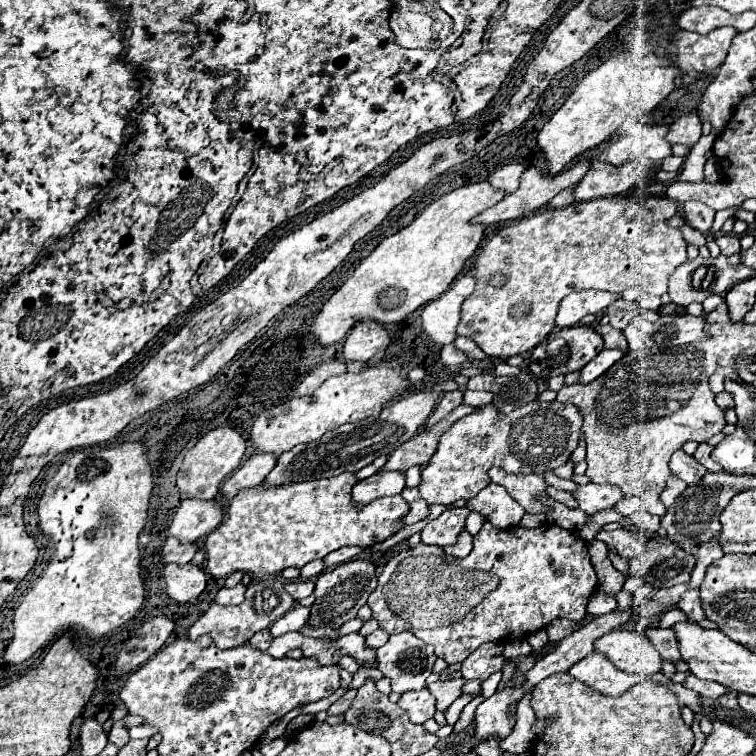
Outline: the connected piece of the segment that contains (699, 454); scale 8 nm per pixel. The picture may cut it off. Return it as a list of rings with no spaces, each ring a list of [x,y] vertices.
[[[700,443],[698,445],[698,449],[696,449],[696,453],[694,453],[694,457],[702,463],[702,465],[706,465],[706,469],[708,471],[720,471],[720,465],[718,463],[714,463],[712,461],[712,457],[710,457],[710,453],[712,453],[712,445],[708,445],[708,443]]]

